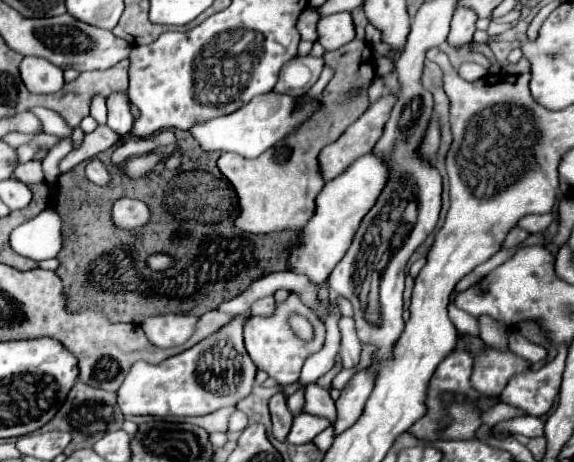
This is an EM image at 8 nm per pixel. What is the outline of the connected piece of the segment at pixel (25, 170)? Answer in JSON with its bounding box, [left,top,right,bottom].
[18,160,44,184]

